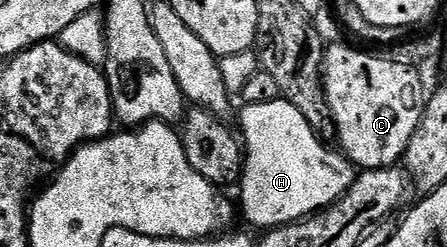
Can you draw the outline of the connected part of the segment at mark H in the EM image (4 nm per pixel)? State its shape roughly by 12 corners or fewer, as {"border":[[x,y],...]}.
{"border":[[281,98],[244,104],[238,208],[271,230],[358,175]]}

